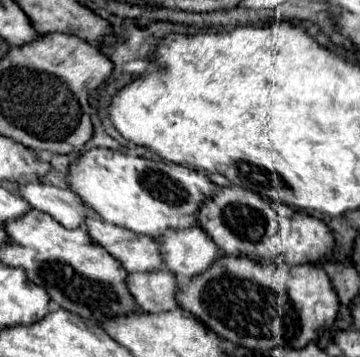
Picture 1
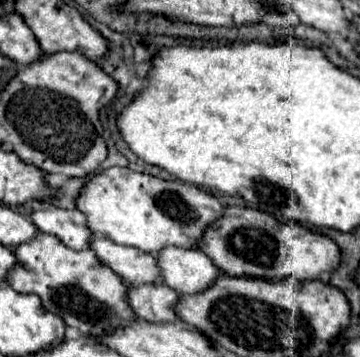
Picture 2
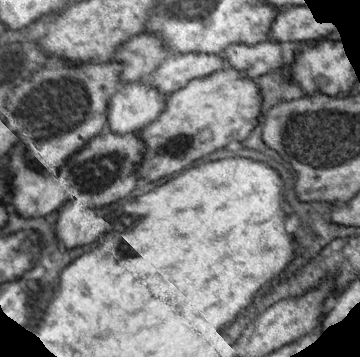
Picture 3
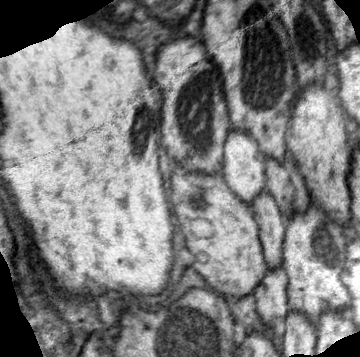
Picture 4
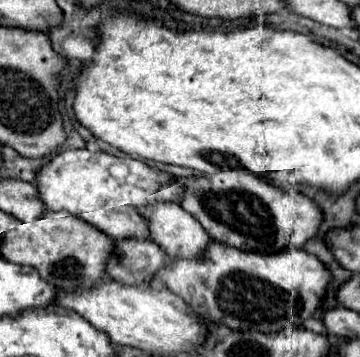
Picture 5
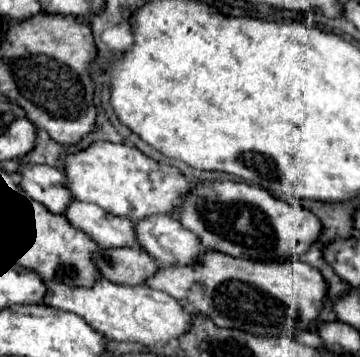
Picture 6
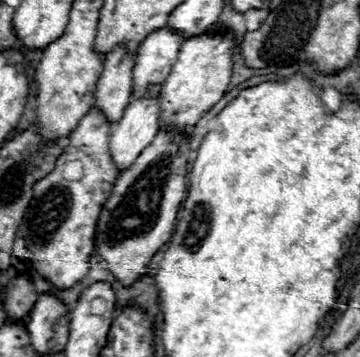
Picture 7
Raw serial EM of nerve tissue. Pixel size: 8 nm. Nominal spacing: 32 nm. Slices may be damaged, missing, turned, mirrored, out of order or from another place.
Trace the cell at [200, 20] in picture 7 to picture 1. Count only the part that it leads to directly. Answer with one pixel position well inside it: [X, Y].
[63, 205]

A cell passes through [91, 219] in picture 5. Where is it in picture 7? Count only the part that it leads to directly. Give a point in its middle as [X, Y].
[157, 53]

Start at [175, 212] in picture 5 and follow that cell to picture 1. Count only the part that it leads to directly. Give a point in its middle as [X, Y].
[188, 255]

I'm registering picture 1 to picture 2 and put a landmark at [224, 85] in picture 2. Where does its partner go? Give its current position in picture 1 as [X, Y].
[210, 69]

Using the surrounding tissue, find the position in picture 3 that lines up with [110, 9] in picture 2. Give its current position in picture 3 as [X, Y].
[349, 252]

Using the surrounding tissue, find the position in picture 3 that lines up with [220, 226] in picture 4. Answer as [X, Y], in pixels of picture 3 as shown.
[198, 119]

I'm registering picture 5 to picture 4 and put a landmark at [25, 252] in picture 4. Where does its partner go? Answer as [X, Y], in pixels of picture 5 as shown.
[165, 18]

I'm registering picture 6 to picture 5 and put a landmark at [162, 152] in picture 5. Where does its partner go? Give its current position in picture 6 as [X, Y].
[204, 156]

